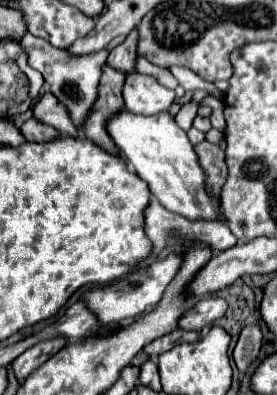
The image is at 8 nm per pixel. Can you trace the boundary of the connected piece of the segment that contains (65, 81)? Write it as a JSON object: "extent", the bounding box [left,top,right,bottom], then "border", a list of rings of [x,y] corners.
{"extent":[19,33,109,129],"border":[[[25,33],[21,37],[19,45],[25,49],[25,53],[29,57],[29,65],[33,69],[37,69],[45,77],[45,83],[47,83],[49,91],[69,109],[73,123],[81,129],[81,123],[87,117],[87,113],[91,111],[93,101],[97,97],[97,85],[99,85],[99,77],[101,77],[101,65],[107,61],[109,49],[101,49],[97,53],[91,53],[91,55],[85,55],[85,57],[77,59],[77,57],[71,57],[67,51],[55,49],[45,39],[33,37],[31,33]]]}

